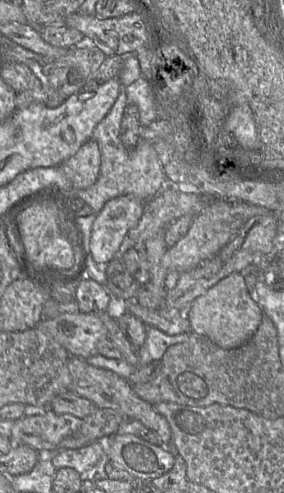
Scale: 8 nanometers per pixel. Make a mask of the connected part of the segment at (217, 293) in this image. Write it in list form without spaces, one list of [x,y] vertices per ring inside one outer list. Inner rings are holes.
[[[240,272],[231,273],[220,280],[197,297],[183,314],[187,317],[193,333],[207,337],[225,350],[236,349],[246,343],[262,320],[262,310],[252,299],[245,284],[244,274]]]

